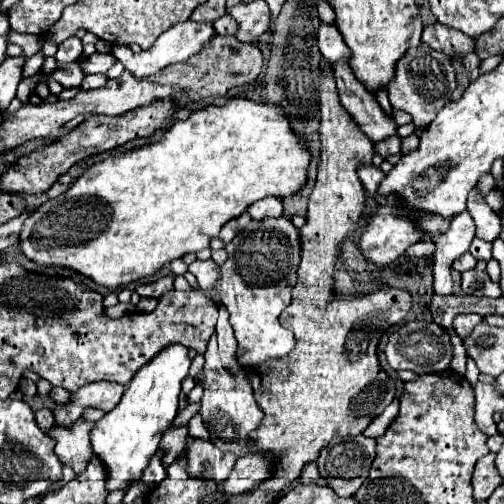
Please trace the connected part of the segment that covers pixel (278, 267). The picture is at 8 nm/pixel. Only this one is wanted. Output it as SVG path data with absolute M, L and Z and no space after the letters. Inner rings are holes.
M267 217L263 221L251 221L239 235L233 237L229 245L225 245L229 257L221 265L221 279L217 283L217 291L221 303L229 311L229 323L235 331L235 339L239 343L239 363L243 367L255 367L273 357L287 357L295 349L295 337L291 331L283 329L279 323L281 311L291 301L291 289L297 283L297 267L299 267L299 233L293 223L285 217Z

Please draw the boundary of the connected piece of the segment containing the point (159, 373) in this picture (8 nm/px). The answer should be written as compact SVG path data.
M177 343L165 347L163 351L159 351L159 355L155 355L155 359L151 359L135 373L117 407L105 413L103 419L99 419L91 429L93 451L95 455L99 455L109 473L109 491L123 489L127 483L137 481L143 469L147 467L149 459L159 449L163 433L173 425L173 419L179 411L181 381L187 377L189 365L191 359L187 347Z

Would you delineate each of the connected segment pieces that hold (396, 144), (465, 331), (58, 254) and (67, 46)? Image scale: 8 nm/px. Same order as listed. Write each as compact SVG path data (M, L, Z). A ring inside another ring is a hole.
M393 135L391 139L385 139L381 143L375 143L375 151L387 159L389 155L397 155L401 151L401 137L399 135Z
M459 315L459 319L455 319L453 323L453 329L461 339L467 339L467 335L471 335L471 331L481 319L483 319L481 315Z
M229 97L223 105L209 105L209 107L197 109L187 119L175 121L173 127L165 131L161 141L157 141L153 145L133 149L133 151L127 151L127 153L121 153L121 155L109 155L107 159L103 159L103 161L95 163L93 167L89 167L65 193L61 193L59 197L49 199L47 203L39 205L35 209L35 213L23 225L21 241L19 241L21 251L23 251L23 255L37 261L39 265L69 267L69 269L75 269L75 271L83 273L85 277L93 279L95 283L111 287L111 289L117 289L119 285L127 285L127 283L145 279L145 277L153 275L157 269L161 269L165 263L171 263L173 259L179 259L185 253L197 253L197 251L209 247L209 241L219 235L221 227L227 221L243 215L251 203L255 203L259 199L265 199L265 197L277 197L277 199L279 197L281 199L291 197L307 183L307 169L311 165L311 151L307 147L307 139L299 137L293 131L291 123L293 123L293 119L285 113L285 109L281 105L257 103L257 101L251 101L251 99L245 99L245 97Z
M69 37L69 39L65 39L65 41L59 45L57 53L55 53L55 57L57 57L57 67L61 67L61 65L65 65L65 63L71 63L71 61L77 61L79 55L81 55L81 51L83 51L83 43L81 43L79 37Z

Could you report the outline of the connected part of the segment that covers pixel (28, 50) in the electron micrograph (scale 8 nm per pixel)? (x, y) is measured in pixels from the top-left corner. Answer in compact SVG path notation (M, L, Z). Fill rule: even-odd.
M11 31L9 33L9 43L17 43L23 47L23 53L25 57L31 57L39 51L39 45L43 45L43 37L37 37L37 35L25 35L25 33L15 33Z

